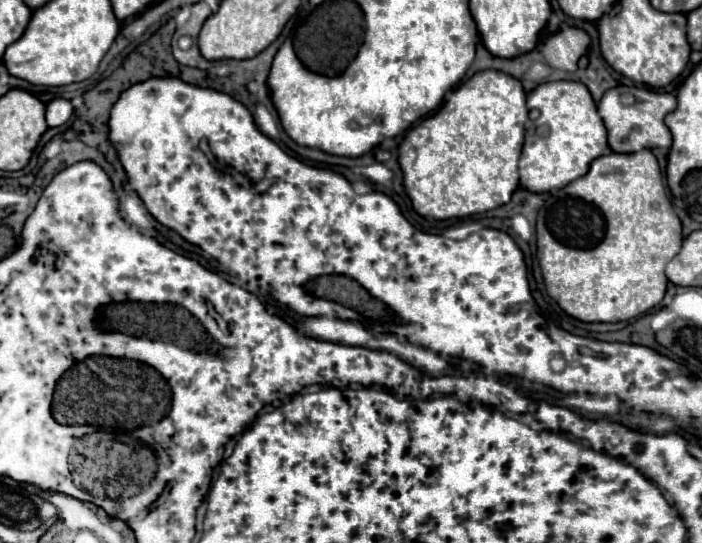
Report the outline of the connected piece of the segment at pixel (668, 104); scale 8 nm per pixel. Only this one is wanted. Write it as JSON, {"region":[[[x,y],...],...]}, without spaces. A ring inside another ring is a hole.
{"region":[[[618,85],[604,93],[598,103],[598,113],[608,129],[608,145],[616,153],[630,153],[636,149],[670,147],[672,135],[664,125],[664,117],[677,107],[677,98],[672,93],[660,93],[654,89],[624,87]]]}

